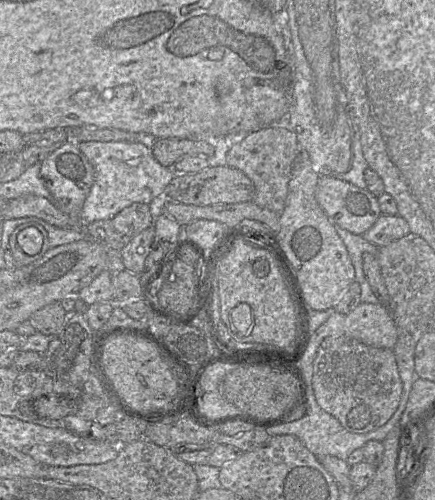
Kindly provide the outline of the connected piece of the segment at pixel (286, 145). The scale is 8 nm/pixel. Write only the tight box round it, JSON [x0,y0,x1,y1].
[226,126,300,213]

